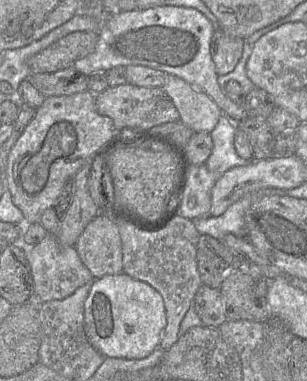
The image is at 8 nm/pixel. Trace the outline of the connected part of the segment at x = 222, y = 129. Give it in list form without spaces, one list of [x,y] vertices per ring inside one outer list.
[[[222,114],[216,127],[210,133],[213,141],[213,150],[205,165],[216,173],[223,174],[233,167],[240,167],[249,164],[249,160],[241,158],[236,152],[234,137],[239,122],[232,117]]]

